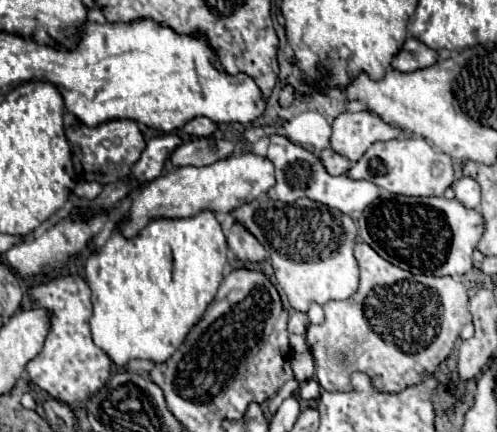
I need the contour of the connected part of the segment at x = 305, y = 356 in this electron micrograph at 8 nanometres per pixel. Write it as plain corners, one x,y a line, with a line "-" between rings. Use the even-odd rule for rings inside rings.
309,351
294,353
291,359
291,367
295,373
295,379
299,383
305,383
305,381
315,377
315,363
313,363
313,357

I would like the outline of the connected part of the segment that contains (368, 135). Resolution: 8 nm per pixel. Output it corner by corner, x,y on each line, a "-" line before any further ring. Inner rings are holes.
343,113
333,121
331,149
339,155
357,161
375,141
401,139
405,133
391,123
385,123
377,113

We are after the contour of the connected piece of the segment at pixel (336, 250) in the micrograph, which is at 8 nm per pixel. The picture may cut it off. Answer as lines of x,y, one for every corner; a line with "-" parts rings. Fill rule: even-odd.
265,197
235,207
229,215
267,249
277,283
295,311
307,313
311,303
325,305
329,299
341,301
355,295
359,287
359,265
353,255
357,225
349,215
331,211
325,205
317,207
317,203
309,199
299,199
289,205

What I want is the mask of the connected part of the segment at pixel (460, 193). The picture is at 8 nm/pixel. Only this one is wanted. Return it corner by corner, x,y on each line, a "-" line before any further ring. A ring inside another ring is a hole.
461,177
453,183
453,191
455,191
455,197
457,201
461,201
465,207
473,207
477,209
479,203
481,203
481,191
479,191
479,185
475,179
471,177

